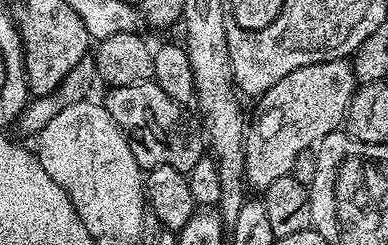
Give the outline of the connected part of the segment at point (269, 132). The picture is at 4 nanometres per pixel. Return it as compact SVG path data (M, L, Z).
M334 58L328 62L318 62L309 64L305 68L297 68L293 72L289 72L289 76L281 76L281 80L277 80L277 84L273 84L273 88L258 95L256 102L259 103L255 106L255 115L252 118L250 115L243 144L243 159L245 160L243 177L246 185L250 189L252 186L258 192L264 192L273 180L291 174L297 156L301 152L312 149L316 144L322 142L323 137L336 133L344 125L347 109L356 89L357 79L354 65L342 58Z

